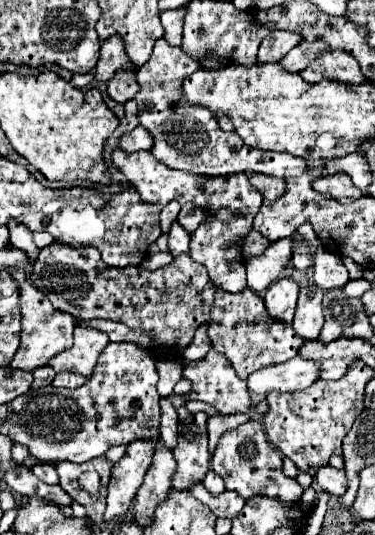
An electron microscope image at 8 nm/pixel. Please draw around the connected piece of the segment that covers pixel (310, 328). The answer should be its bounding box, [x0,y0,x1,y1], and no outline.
[292,287,324,341]

